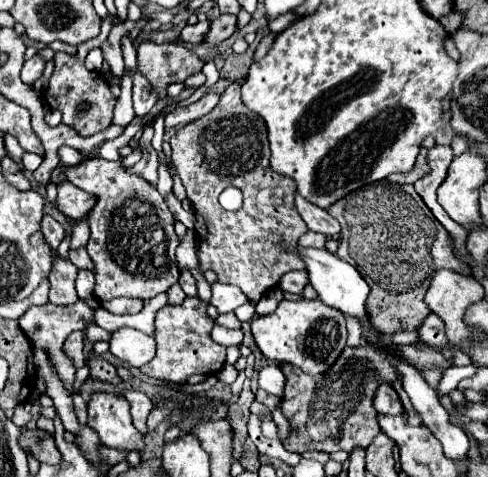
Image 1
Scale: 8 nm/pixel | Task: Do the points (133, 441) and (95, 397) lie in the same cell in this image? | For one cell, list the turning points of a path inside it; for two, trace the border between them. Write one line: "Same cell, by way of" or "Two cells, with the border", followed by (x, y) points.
Same cell, by way of (107, 421)

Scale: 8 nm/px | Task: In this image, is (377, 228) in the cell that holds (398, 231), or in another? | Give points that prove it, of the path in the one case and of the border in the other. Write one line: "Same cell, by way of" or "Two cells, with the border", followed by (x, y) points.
Same cell, by way of (388, 224)

